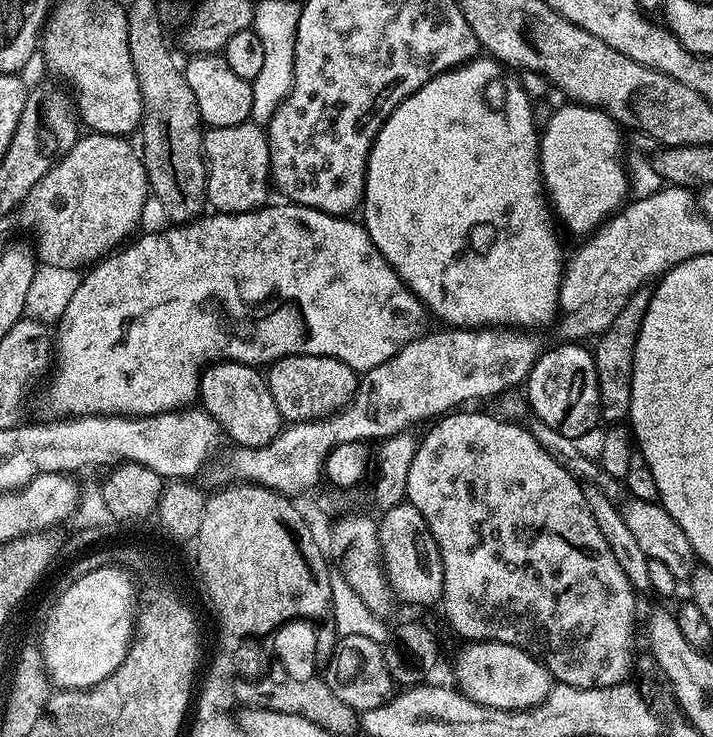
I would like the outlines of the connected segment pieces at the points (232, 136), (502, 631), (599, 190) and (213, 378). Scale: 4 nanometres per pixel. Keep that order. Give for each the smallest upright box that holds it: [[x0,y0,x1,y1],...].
[[203,122,272,212],[406,410,638,688],[539,102,630,238],[199,360,282,448]]

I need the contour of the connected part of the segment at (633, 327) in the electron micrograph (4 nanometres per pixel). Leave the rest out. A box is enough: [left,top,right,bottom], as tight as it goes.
[595,290,648,426]

